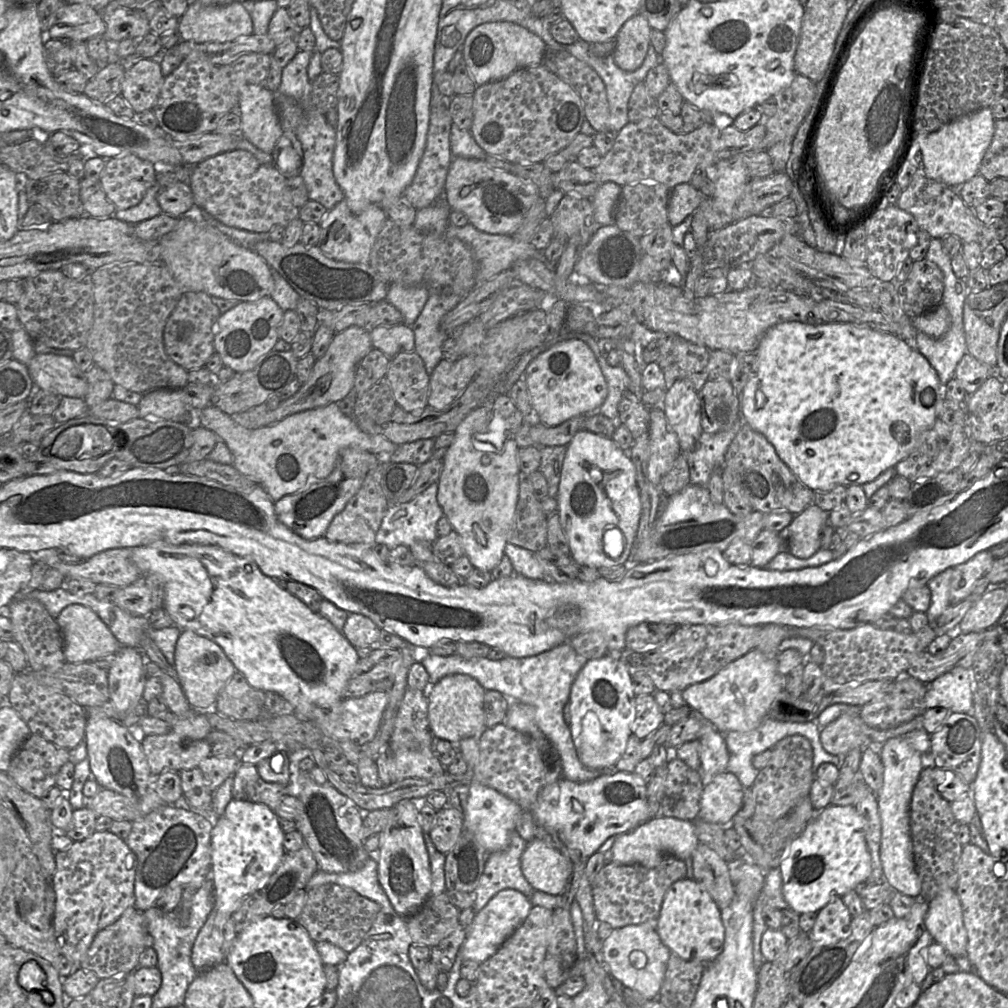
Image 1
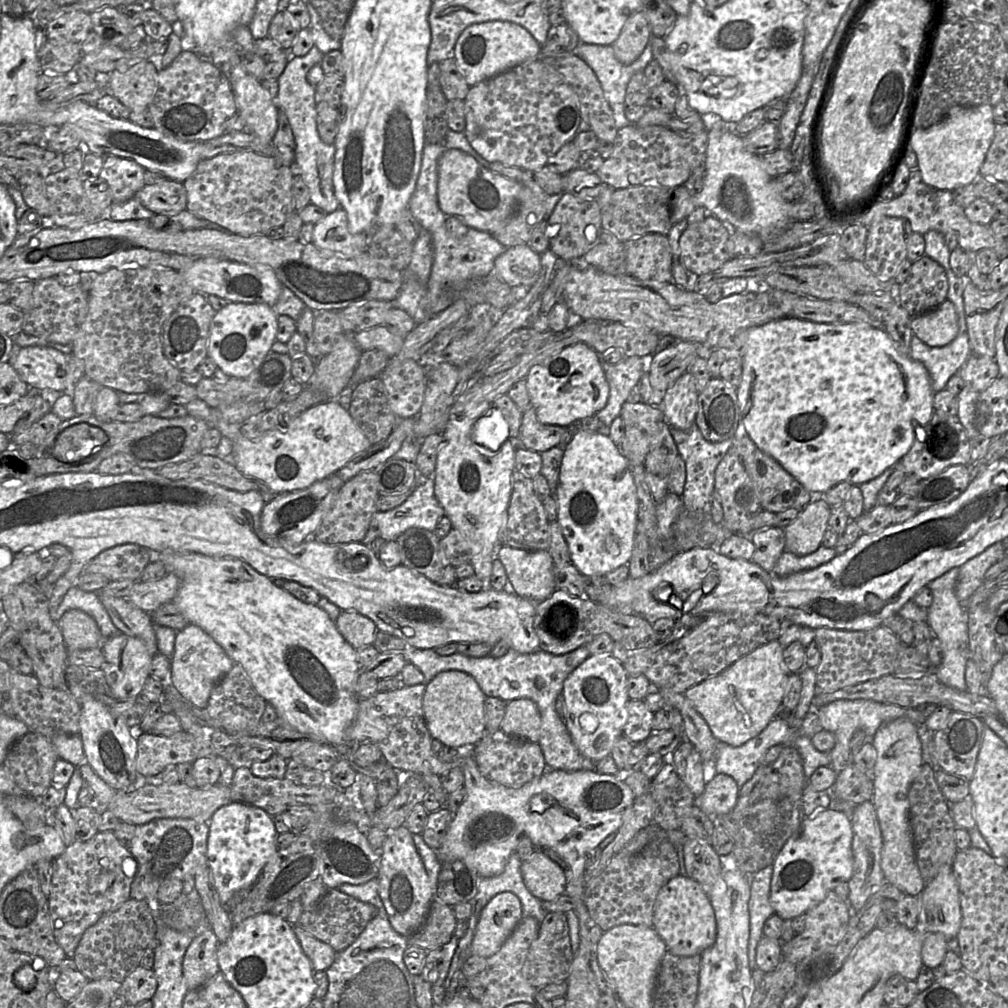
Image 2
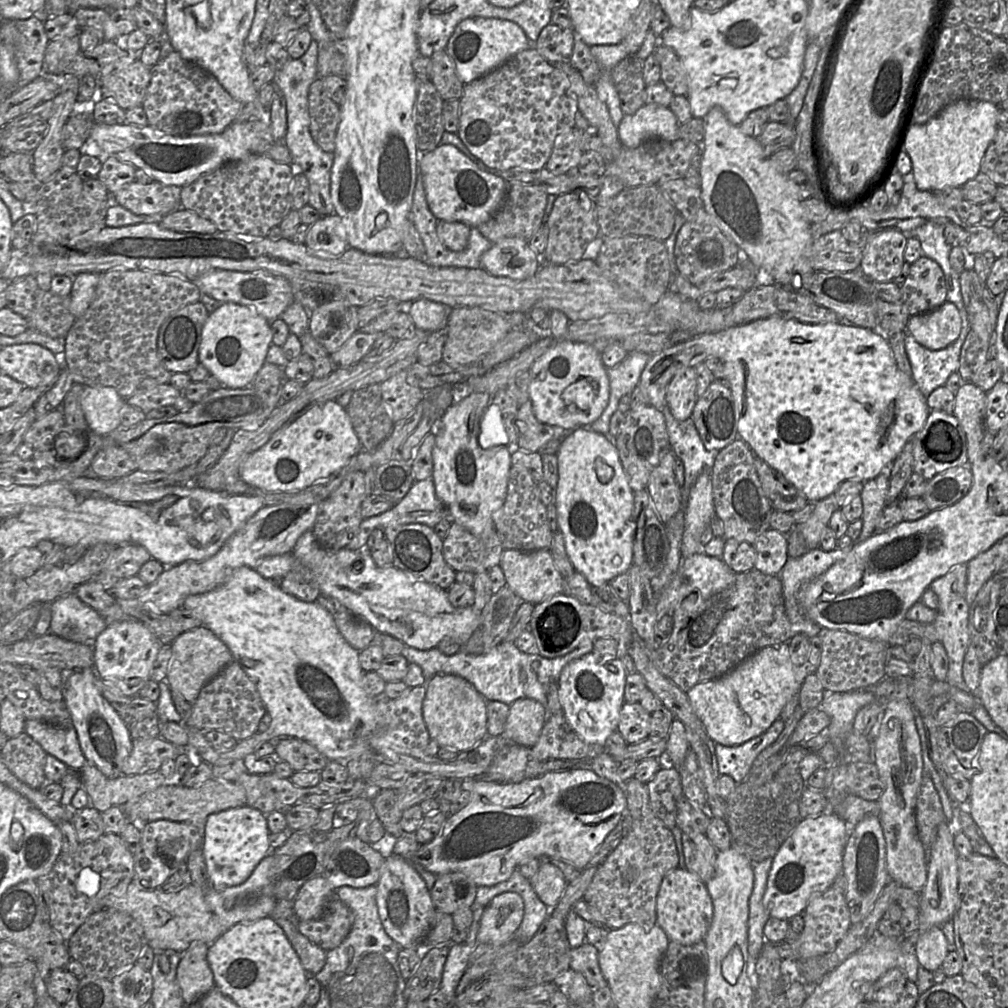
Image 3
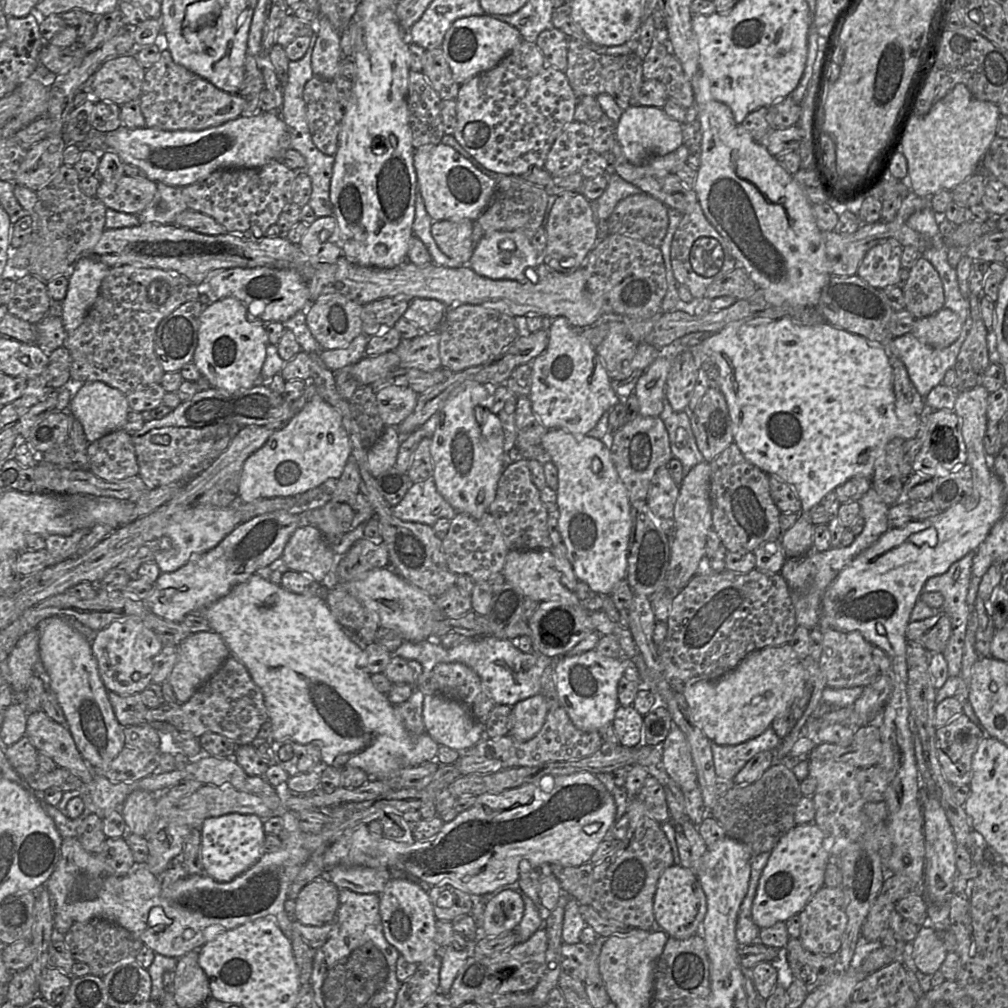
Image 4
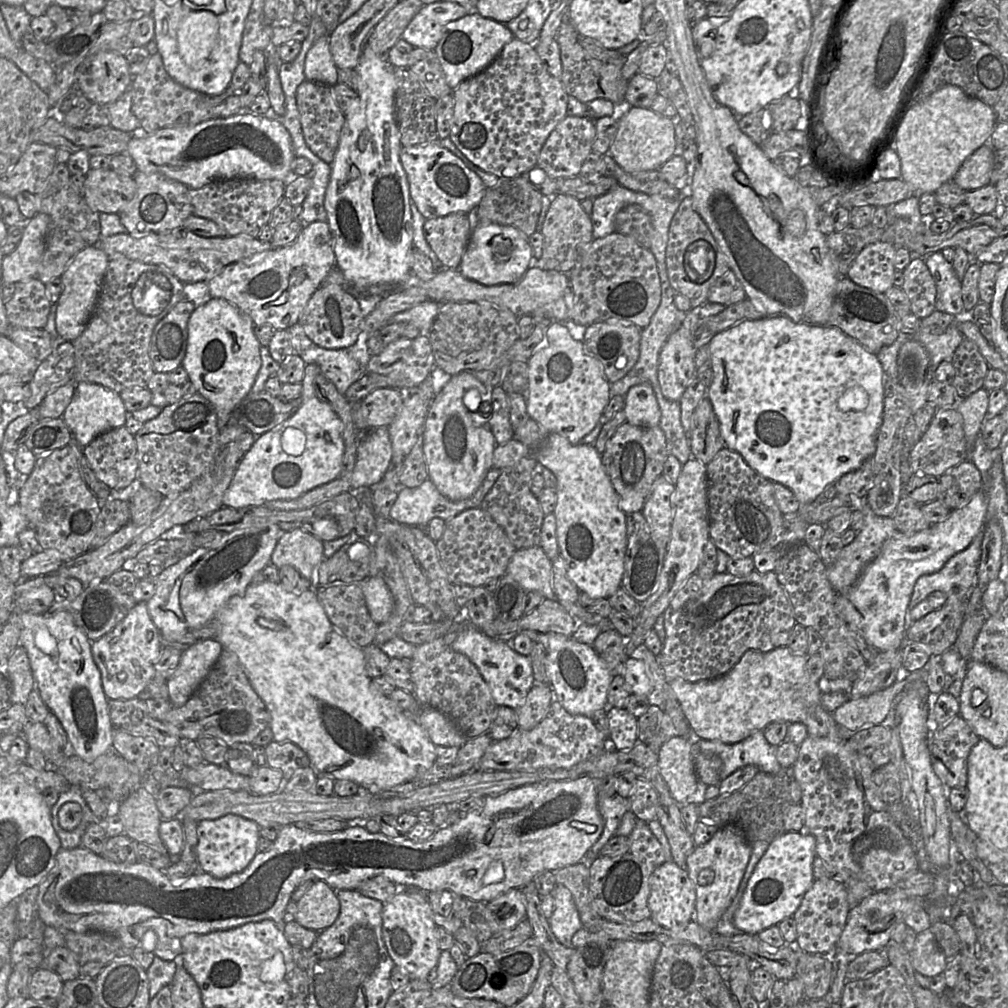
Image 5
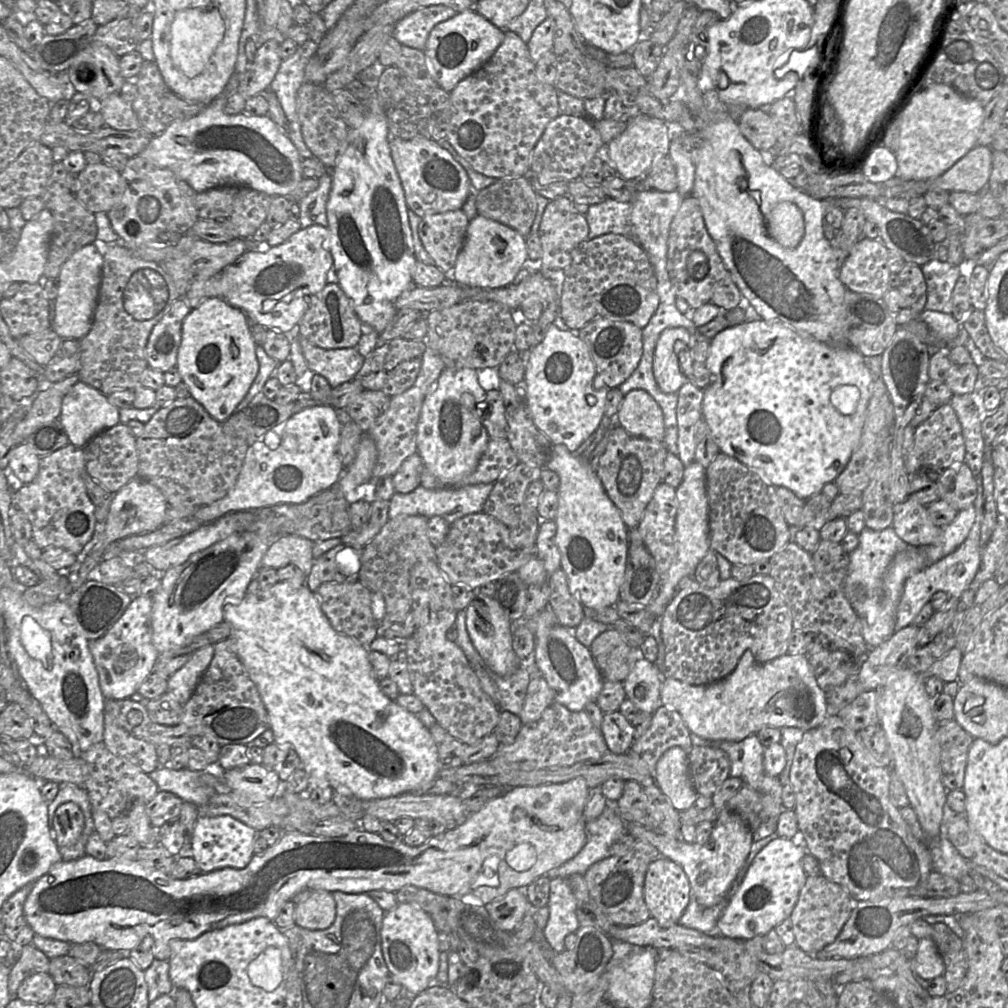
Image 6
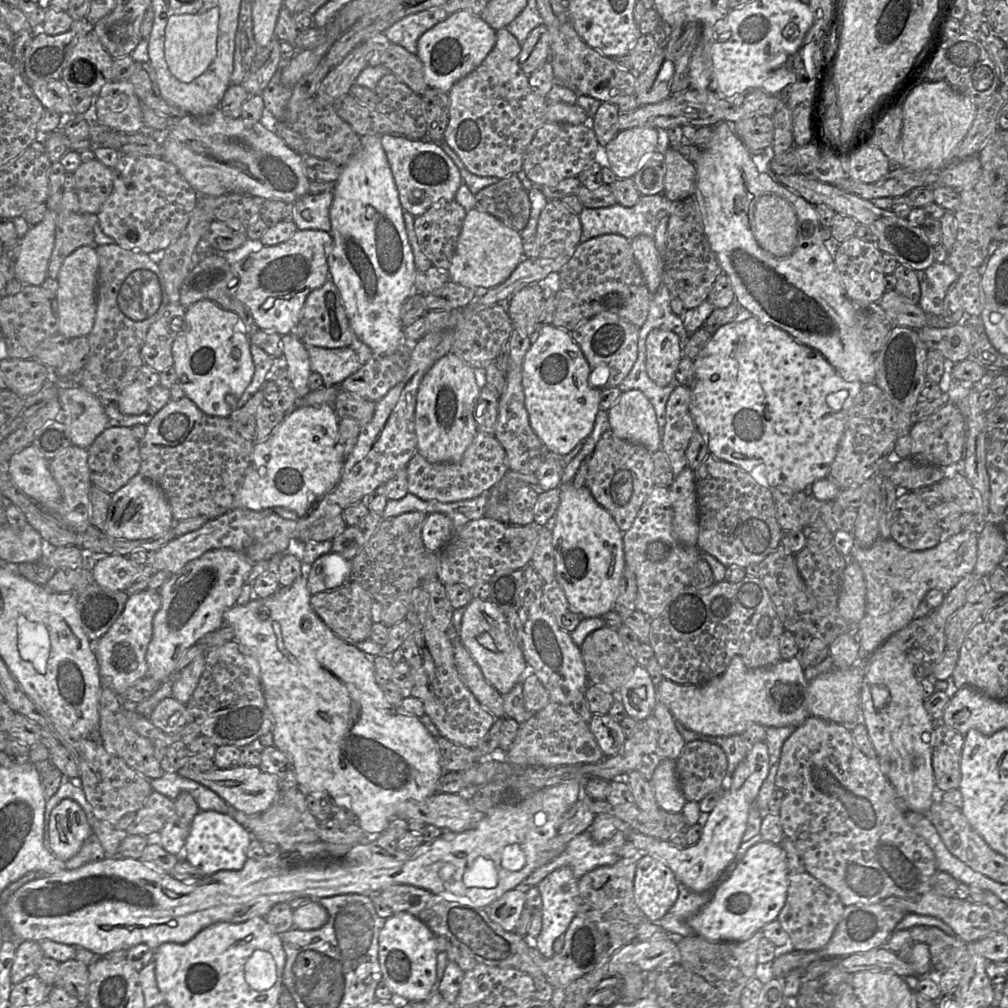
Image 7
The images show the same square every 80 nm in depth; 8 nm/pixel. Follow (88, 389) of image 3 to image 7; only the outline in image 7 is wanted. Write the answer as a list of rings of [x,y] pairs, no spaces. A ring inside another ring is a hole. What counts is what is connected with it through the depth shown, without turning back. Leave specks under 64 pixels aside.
[[[81,385],[58,388],[58,399],[61,406],[60,417],[73,445],[87,449],[105,428],[111,427],[108,425],[104,407],[96,395],[89,393]]]

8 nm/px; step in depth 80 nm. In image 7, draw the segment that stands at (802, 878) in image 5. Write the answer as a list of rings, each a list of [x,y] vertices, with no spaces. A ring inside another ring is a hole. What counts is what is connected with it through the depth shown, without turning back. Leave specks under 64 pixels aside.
[[[758,842],[747,850],[731,875],[722,883],[717,883],[711,900],[689,919],[688,924],[695,934],[712,941],[746,941],[767,923],[778,918],[787,898],[789,874],[786,852],[780,844]]]

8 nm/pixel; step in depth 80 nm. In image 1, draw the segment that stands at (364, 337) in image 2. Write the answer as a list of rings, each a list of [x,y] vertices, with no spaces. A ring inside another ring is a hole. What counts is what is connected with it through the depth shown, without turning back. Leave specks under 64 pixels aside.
[[[404,323],[391,327],[376,326],[369,330],[372,346],[391,359],[400,353],[415,350],[414,332]]]

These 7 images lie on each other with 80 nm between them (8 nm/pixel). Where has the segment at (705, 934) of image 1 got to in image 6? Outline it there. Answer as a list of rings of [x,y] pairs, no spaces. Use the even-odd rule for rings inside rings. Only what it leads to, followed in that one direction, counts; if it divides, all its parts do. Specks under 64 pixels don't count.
[[[663,856],[648,866],[644,881],[644,900],[651,917],[663,925],[678,923],[692,894],[683,868]]]

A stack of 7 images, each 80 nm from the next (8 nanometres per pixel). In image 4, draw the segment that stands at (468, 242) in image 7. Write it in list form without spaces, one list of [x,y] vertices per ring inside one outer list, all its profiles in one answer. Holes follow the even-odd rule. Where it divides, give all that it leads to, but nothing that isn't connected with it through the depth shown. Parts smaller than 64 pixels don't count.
[[[494,231],[485,234],[475,245],[468,266],[478,275],[494,279],[522,281],[527,268],[539,264],[539,255],[530,243],[530,239],[517,231]]]

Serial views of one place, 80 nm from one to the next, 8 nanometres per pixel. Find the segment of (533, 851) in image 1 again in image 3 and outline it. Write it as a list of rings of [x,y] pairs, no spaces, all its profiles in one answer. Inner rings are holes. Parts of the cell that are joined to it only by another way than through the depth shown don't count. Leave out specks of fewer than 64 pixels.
[[[549,863],[539,867],[530,883],[540,900],[551,909],[558,905],[569,884],[561,870]]]

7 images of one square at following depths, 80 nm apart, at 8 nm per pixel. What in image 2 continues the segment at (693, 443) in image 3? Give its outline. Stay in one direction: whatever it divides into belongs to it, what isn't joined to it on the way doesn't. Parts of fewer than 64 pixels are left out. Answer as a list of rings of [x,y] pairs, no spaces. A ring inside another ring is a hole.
[[[739,420],[734,437],[720,442],[707,441],[695,422],[688,430],[670,427],[670,432],[677,446],[678,453],[686,465],[686,482],[683,494],[680,496],[684,509],[689,513],[709,513],[710,500],[714,493],[715,470],[717,465],[732,446],[733,442],[746,434],[745,427],[742,421]]]

